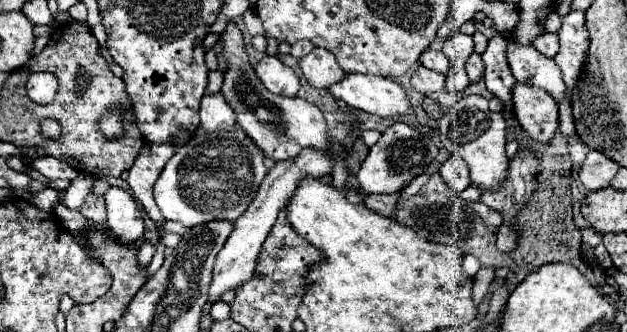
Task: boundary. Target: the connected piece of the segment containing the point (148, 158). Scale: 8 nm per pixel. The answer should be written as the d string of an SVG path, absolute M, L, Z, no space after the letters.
M144 141L140 155L136 157L134 165L130 167L130 177L128 177L128 185L132 189L132 195L142 203L142 207L146 209L150 219L156 223L160 233L162 233L164 217L154 203L152 187L154 187L160 171L164 169L166 161L172 155L174 155L172 143L148 143L148 141Z

